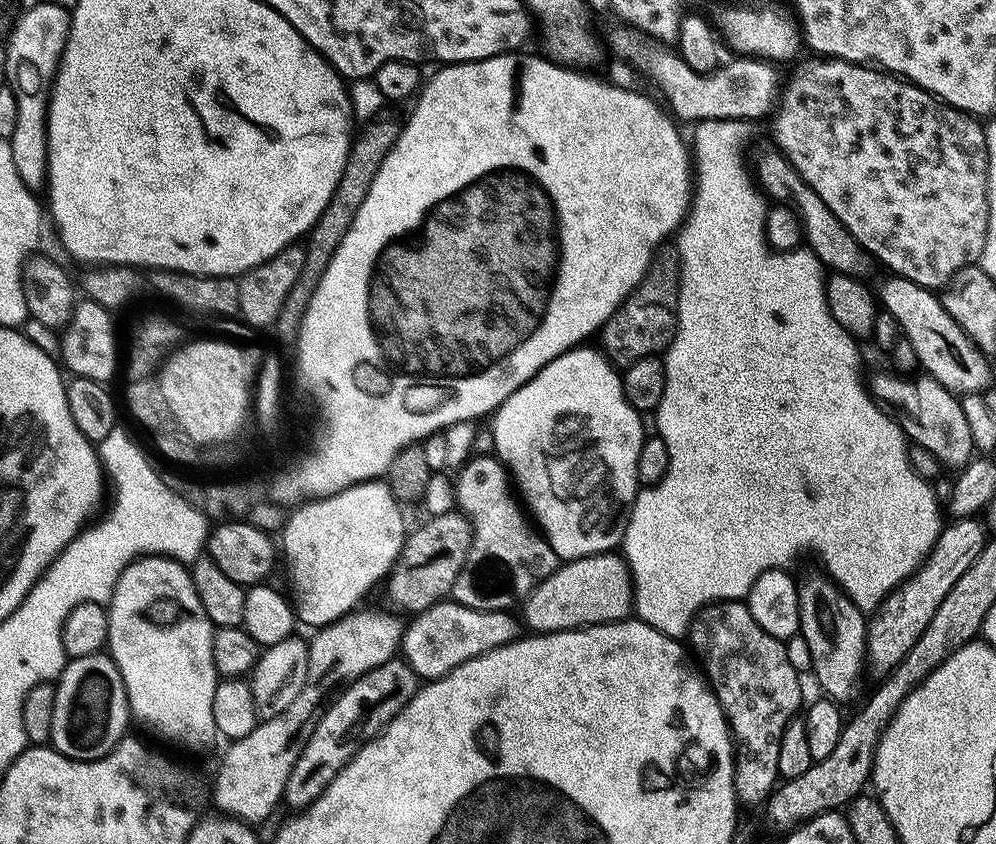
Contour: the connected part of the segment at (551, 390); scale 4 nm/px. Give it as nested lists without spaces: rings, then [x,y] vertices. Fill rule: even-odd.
[[[577,346],[568,352],[563,352],[558,358],[554,358],[541,372],[534,373],[518,390],[514,390],[514,394],[510,394],[510,398],[502,401],[499,408],[490,416],[490,421],[492,420],[492,425],[490,425],[492,446],[496,459],[508,469],[531,519],[538,525],[539,531],[554,550],[556,557],[564,562],[577,560],[583,556],[593,556],[599,552],[613,551],[623,541],[624,531],[630,518],[630,510],[636,501],[638,485],[640,484],[638,450],[642,450],[646,439],[644,424],[640,421],[643,420],[641,413],[637,412],[634,406],[630,406],[624,393],[624,378],[618,371],[617,365],[613,364],[603,351],[597,350],[595,347],[593,347],[594,349],[584,347],[588,346]]]

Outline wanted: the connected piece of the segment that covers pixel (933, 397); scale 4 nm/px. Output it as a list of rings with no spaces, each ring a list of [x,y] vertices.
[[[892,370],[887,371],[873,374],[871,395],[881,405],[889,409],[896,408],[895,419],[912,444],[930,450],[930,454],[940,459],[941,465],[948,467],[949,464],[955,470],[963,469],[973,459],[974,449],[970,425],[966,422],[966,414],[962,414],[957,393],[946,390],[933,376],[927,374],[920,374],[917,380],[908,380],[912,378],[905,378]]]

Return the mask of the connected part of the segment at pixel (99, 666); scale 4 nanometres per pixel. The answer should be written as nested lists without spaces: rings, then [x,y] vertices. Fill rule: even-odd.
[[[107,651],[86,654],[77,660],[69,659],[63,672],[55,681],[56,701],[54,702],[54,730],[51,747],[72,760],[97,760],[115,748],[125,735],[124,727],[130,724],[128,695],[122,682],[122,674]]]

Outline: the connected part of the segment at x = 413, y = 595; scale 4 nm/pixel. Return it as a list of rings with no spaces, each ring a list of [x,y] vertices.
[[[451,510],[452,512],[440,512],[437,516],[429,518],[425,524],[420,524],[416,529],[409,531],[404,538],[404,545],[400,551],[400,556],[396,559],[395,565],[386,577],[386,585],[388,584],[388,596],[392,600],[396,600],[395,607],[401,613],[415,614],[426,610],[430,606],[440,603],[451,593],[454,582],[458,578],[458,574],[464,565],[466,554],[470,550],[470,542],[472,541],[473,523],[459,510]]]

